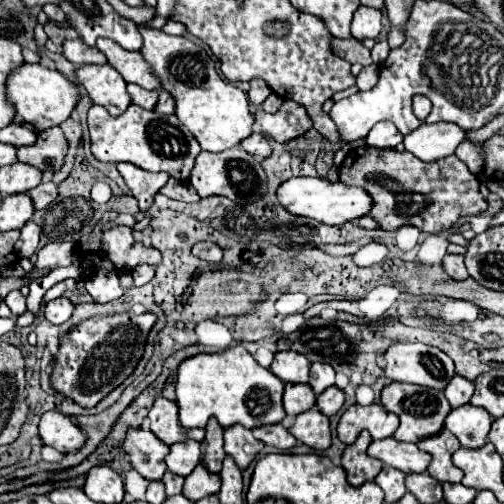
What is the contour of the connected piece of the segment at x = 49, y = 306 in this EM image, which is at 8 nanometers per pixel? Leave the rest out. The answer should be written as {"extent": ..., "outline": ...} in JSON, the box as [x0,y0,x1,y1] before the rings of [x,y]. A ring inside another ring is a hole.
{"extent":[43,298,73,324],"outline":[[[57,298],[57,300],[51,300],[51,302],[47,302],[45,304],[45,308],[43,308],[43,316],[51,322],[51,324],[63,324],[63,322],[67,322],[69,318],[71,318],[71,314],[73,314],[73,304],[67,300],[67,298]]]}

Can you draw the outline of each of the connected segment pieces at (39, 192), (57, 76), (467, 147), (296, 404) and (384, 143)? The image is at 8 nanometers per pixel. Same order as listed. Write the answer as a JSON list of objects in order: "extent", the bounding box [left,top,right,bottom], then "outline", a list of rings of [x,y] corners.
[{"extent":[29,180,57,210],"outline":[[[51,180],[41,182],[37,188],[33,188],[29,192],[29,196],[31,196],[33,204],[35,204],[35,210],[43,210],[49,204],[53,204],[53,200],[57,198],[57,184],[53,184]]]},{"extent":[7,64,81,132],"outline":[[[23,64],[19,66],[7,82],[7,96],[9,102],[15,106],[17,116],[15,116],[15,124],[21,124],[33,132],[43,132],[47,128],[59,126],[61,122],[65,122],[71,112],[75,110],[75,106],[79,104],[81,96],[77,90],[77,84],[73,84],[69,78],[65,78],[61,72],[57,70],[49,70],[41,64]]]},{"extent":[455,140,483,174],"outline":[[[463,140],[463,142],[459,144],[459,148],[457,148],[455,154],[457,154],[459,160],[463,160],[463,162],[469,166],[469,170],[471,170],[473,174],[479,174],[479,170],[483,168],[481,152],[483,152],[483,150],[479,150],[479,146],[475,146],[475,144],[469,142],[469,140]]]},{"extent":[283,384,315,416],"outline":[[[285,384],[283,404],[287,416],[297,416],[315,406],[315,392],[309,388],[309,384]]]},{"extent":[365,122,403,148],"outline":[[[379,122],[373,126],[365,140],[373,148],[395,148],[403,142],[403,134],[391,122]]]}]

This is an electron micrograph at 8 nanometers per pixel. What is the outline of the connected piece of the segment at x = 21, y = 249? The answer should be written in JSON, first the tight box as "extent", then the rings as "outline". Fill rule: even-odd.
{"extent":[15,222,41,258],"outline":[[[29,222],[21,228],[21,238],[15,244],[15,252],[19,258],[31,258],[39,248],[41,228],[35,222]]]}

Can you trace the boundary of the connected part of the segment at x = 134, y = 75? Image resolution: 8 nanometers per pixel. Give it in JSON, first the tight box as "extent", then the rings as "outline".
{"extent":[95,38,161,90],"outline":[[[109,38],[97,40],[95,46],[105,54],[107,62],[125,78],[125,82],[139,84],[141,88],[147,88],[147,90],[161,88],[161,82],[153,74],[153,68],[149,68],[149,64],[145,62],[145,58],[139,56],[139,52],[123,50],[117,42]]]}

